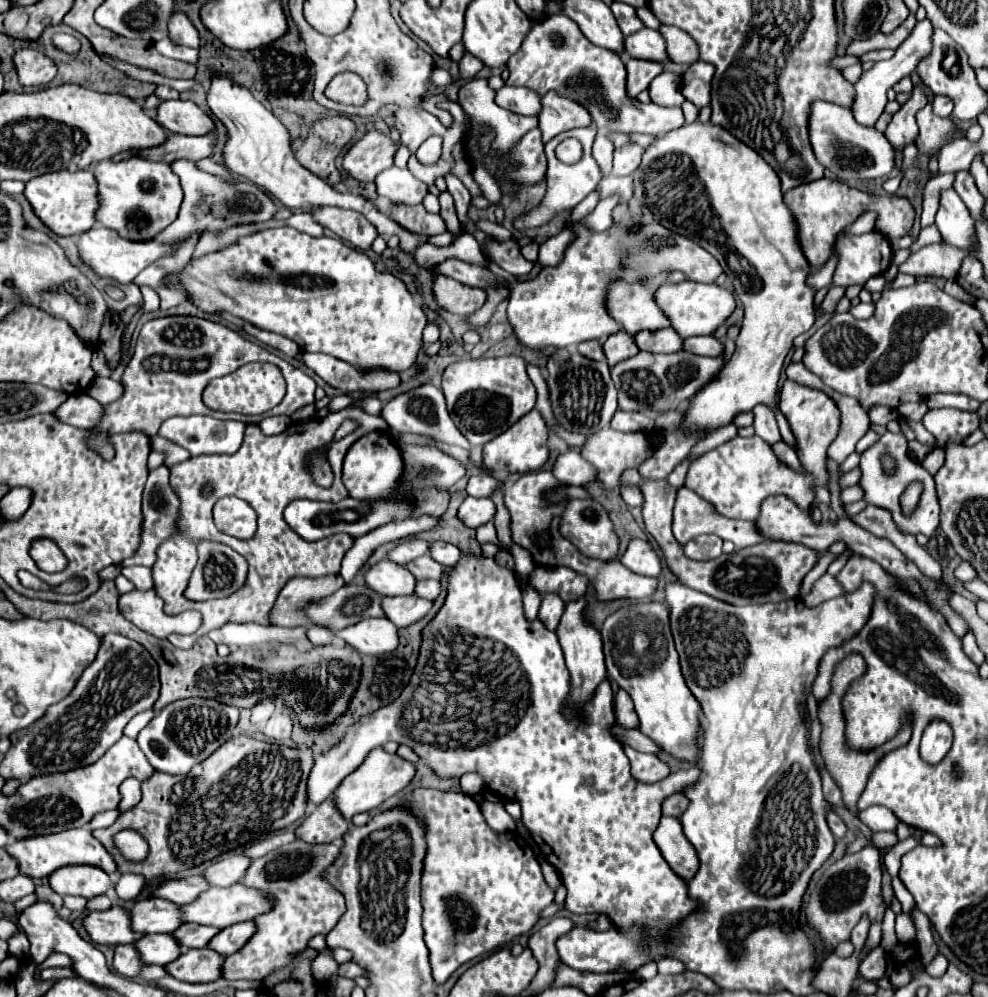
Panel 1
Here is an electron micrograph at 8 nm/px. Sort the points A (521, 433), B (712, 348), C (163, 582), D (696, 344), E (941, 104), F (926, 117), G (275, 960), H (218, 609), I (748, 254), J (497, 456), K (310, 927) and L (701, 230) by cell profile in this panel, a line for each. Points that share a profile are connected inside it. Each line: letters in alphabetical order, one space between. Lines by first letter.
A J
B D
C H
E
F
G K
I L

